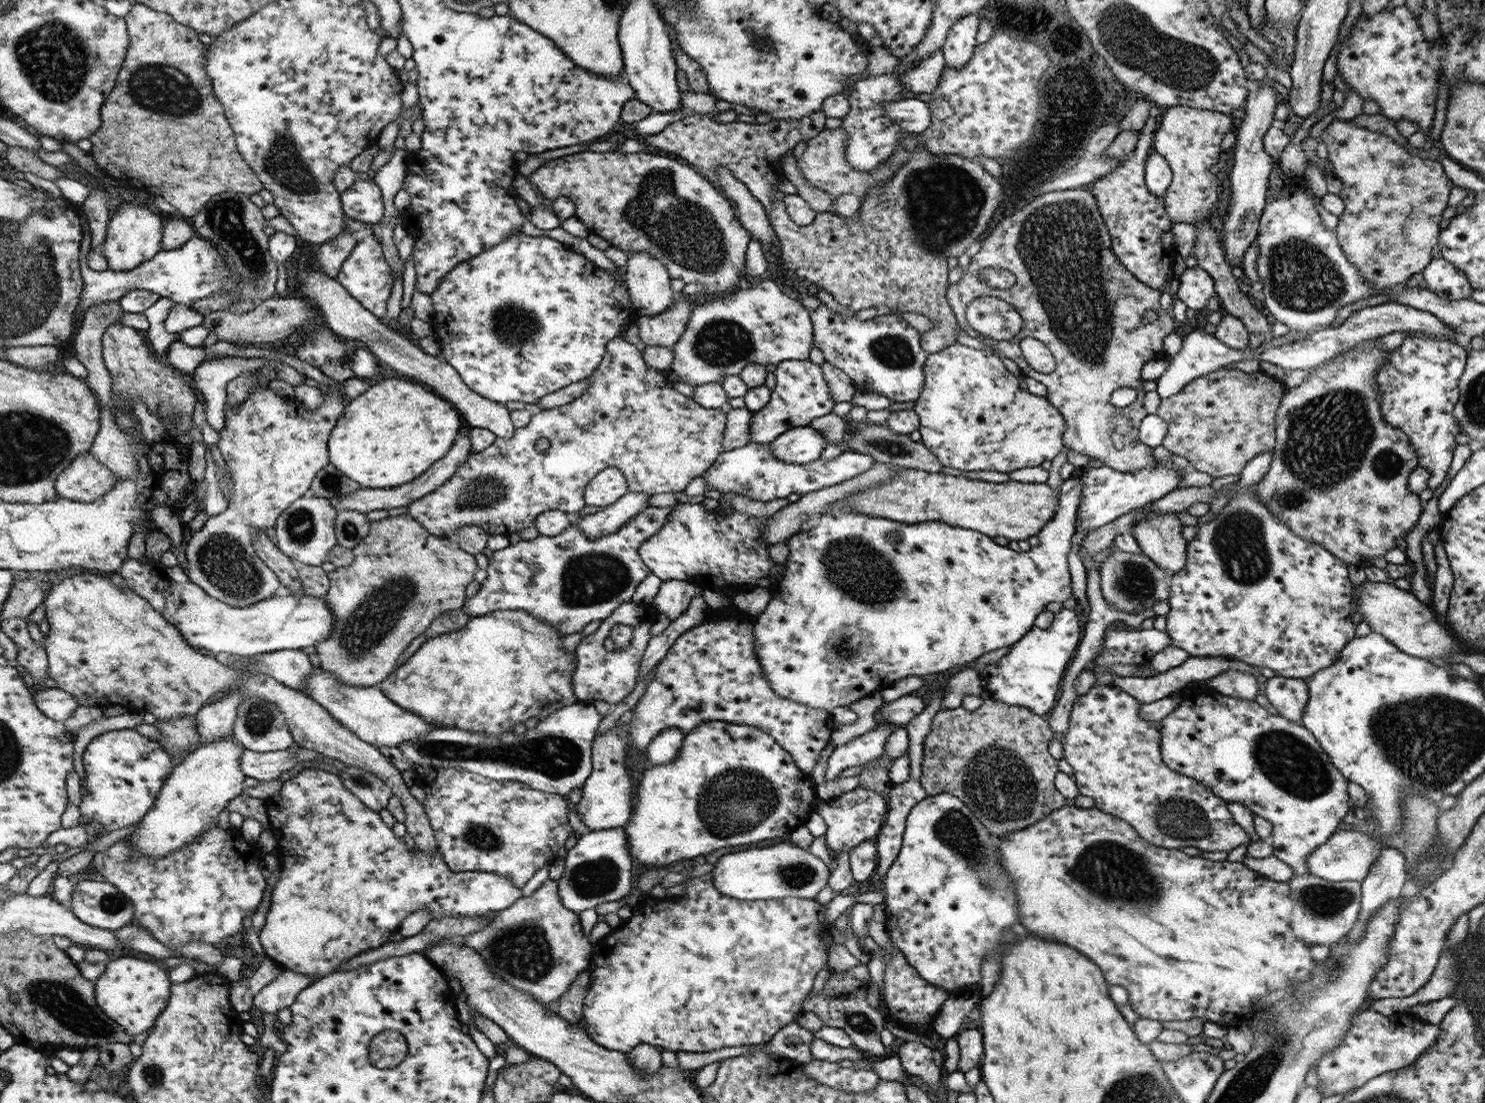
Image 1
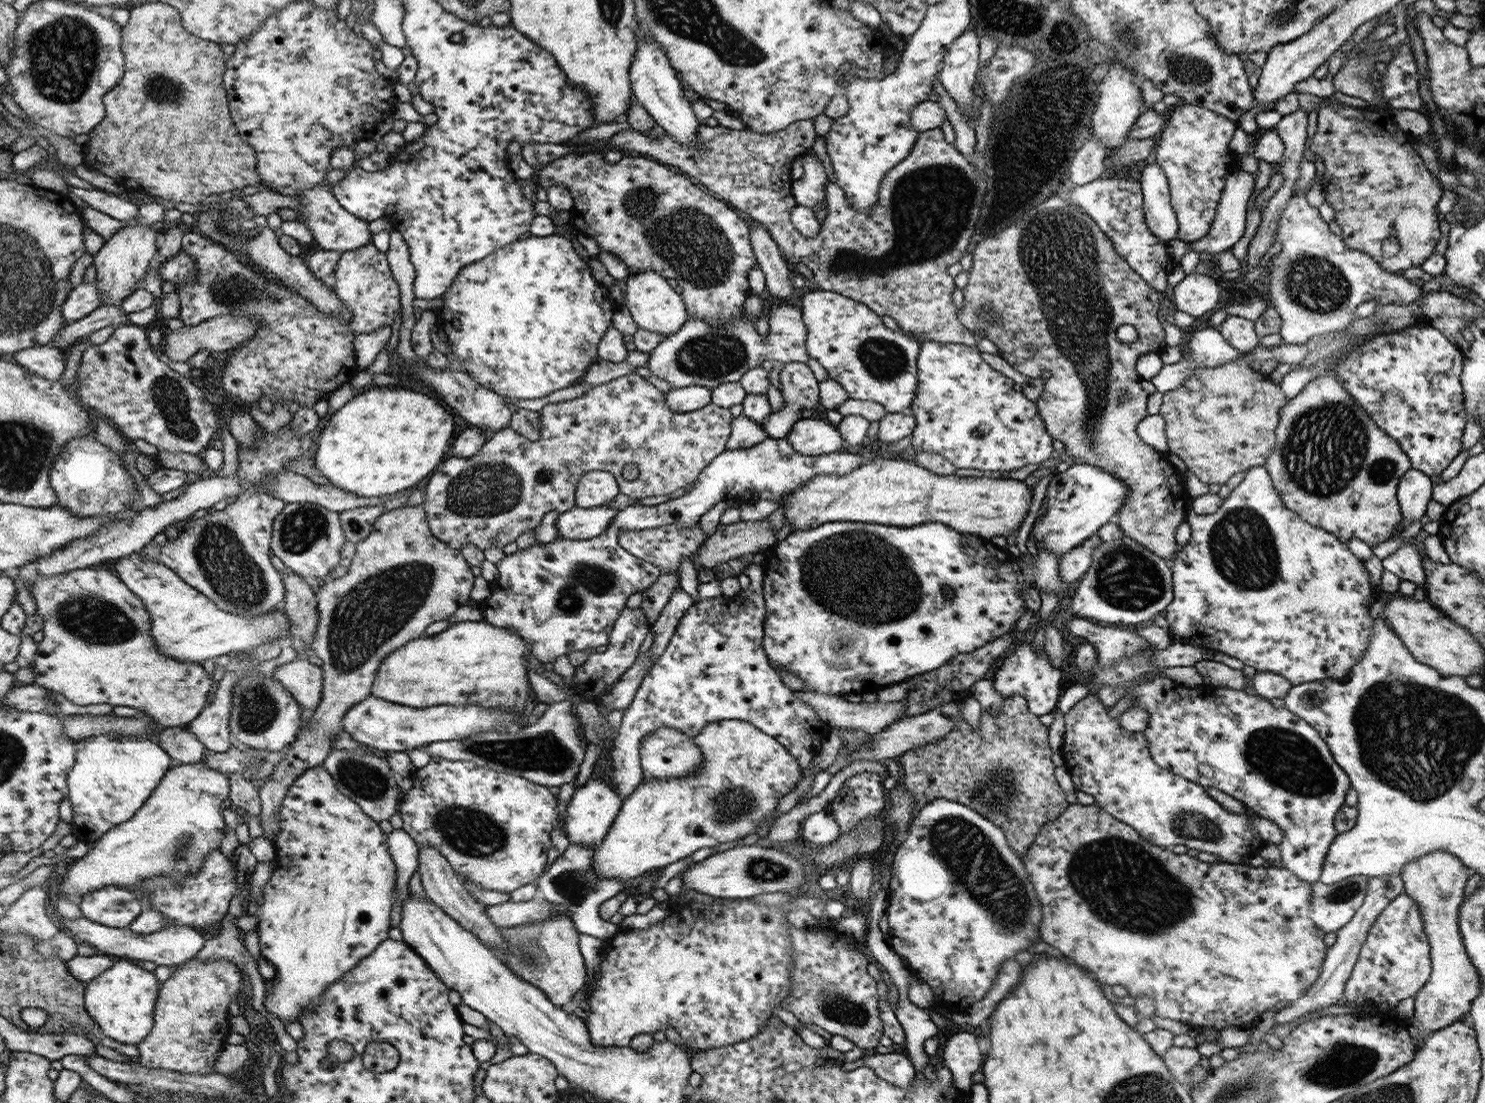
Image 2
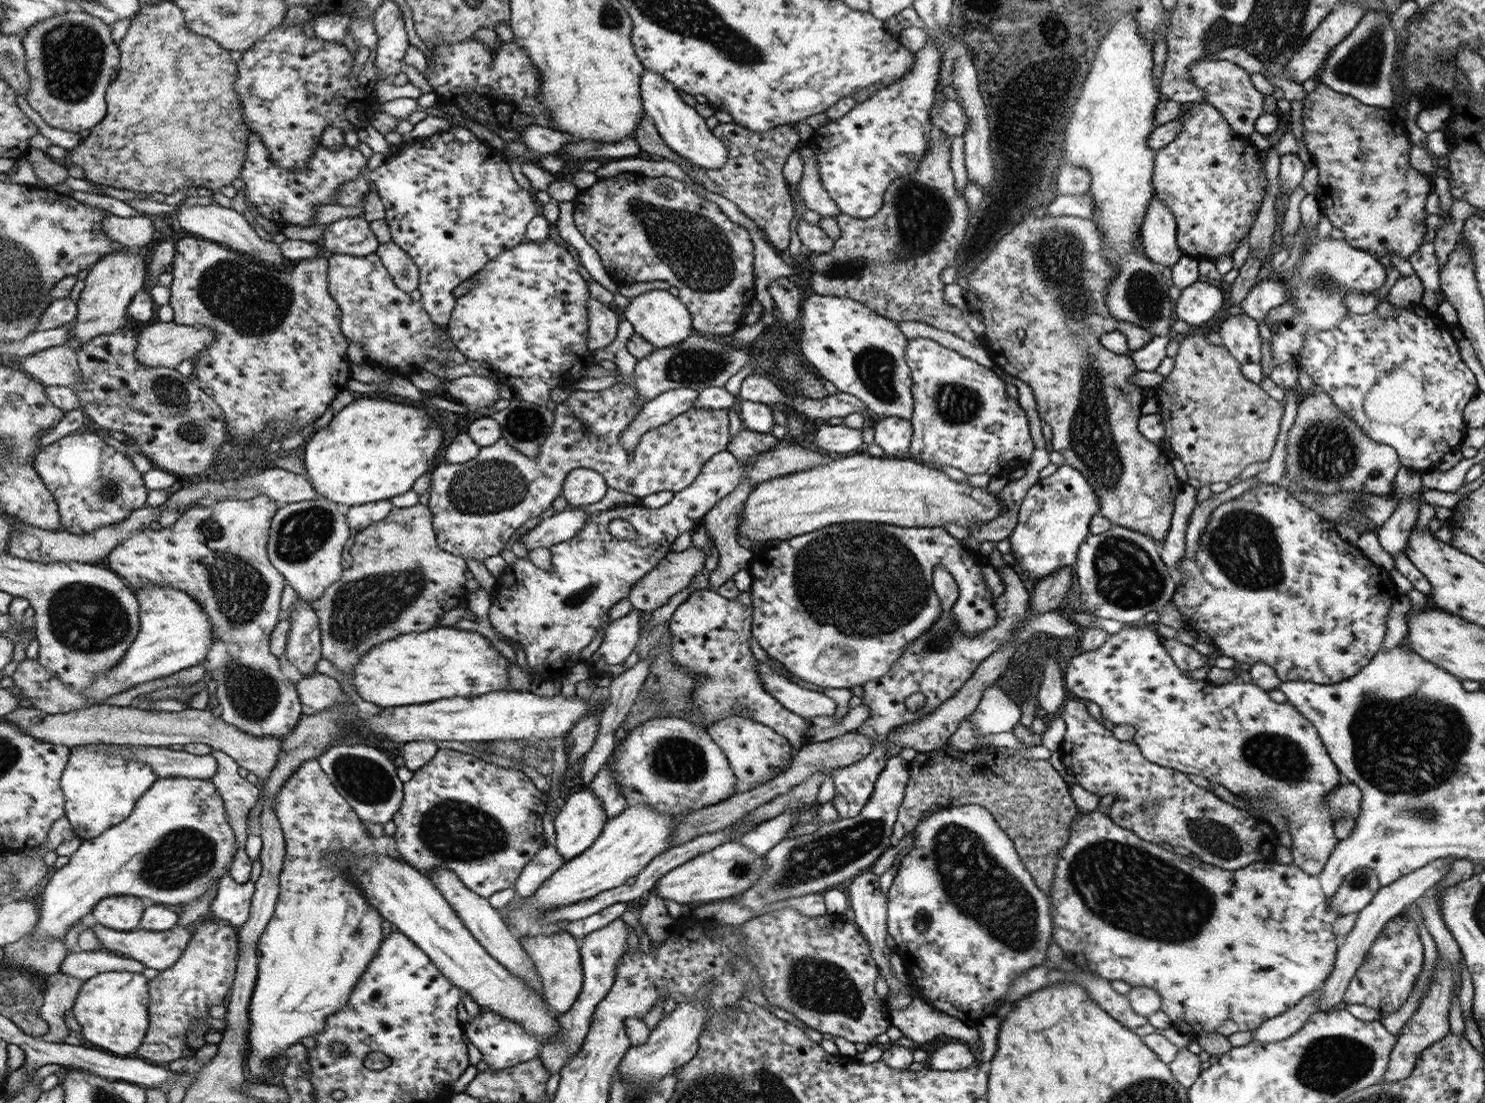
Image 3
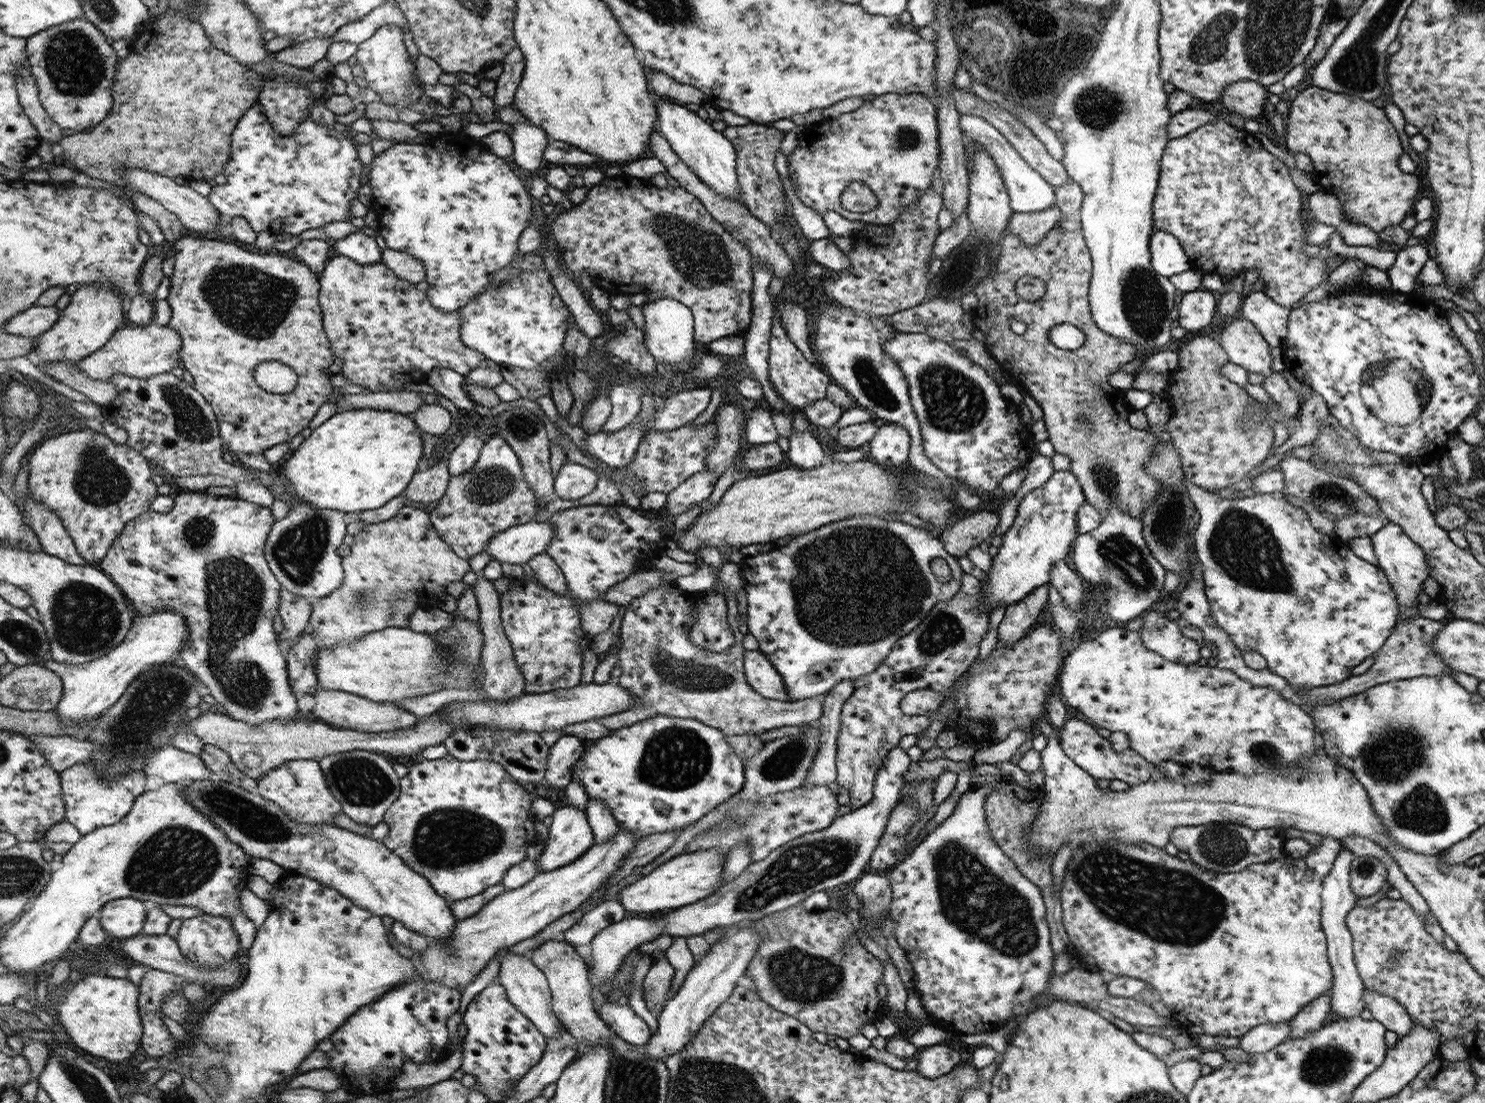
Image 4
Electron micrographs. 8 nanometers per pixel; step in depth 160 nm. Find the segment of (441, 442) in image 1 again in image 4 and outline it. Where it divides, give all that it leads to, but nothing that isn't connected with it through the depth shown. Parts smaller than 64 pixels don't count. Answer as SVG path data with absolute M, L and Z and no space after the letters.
M348 409L347 411L336 413L320 426L312 430L310 436L305 438L302 444L295 450L290 459L282 467L282 476L286 476L292 484L292 490L296 493L296 499L298 502L308 502L316 508L326 508L326 510L340 510L340 512L347 513L360 513L366 510L376 510L382 508L388 501L396 498L399 495L404 494L406 487L412 480L416 468L418 468L418 462L422 458L422 430L404 414L400 414L396 411L388 412L388 410L374 410L374 409Z

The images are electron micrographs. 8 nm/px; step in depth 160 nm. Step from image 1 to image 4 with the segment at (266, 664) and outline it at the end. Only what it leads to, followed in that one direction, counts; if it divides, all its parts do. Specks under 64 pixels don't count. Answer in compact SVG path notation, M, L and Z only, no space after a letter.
M316 690L314 694L314 704L311 710L316 720L327 723L328 725L336 726L342 729L352 729L360 732L388 732L396 729L412 728L419 718L400 708L400 705L395 705L394 702L372 702L368 698L364 698L351 692L341 690Z

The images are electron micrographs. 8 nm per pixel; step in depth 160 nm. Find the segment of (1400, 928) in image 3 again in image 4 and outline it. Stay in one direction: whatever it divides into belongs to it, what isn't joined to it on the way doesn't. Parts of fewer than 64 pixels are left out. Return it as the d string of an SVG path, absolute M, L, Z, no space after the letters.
M1365 988L1362 998L1366 1009L1372 1013L1376 1021L1382 1023L1387 1030L1393 1030L1400 1039L1408 1036L1413 1027L1413 1020L1398 1000L1368 988Z

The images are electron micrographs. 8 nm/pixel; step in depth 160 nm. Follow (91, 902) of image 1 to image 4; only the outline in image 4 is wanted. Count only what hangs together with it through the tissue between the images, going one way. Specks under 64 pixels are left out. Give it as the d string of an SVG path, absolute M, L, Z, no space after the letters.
M121 898L109 901L97 916L102 928L121 939L136 936L143 929L146 918L144 901L135 898Z

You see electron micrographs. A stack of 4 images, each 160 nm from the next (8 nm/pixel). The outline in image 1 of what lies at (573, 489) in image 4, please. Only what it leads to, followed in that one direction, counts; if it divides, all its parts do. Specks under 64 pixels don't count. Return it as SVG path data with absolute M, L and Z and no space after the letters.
M616 467L602 470L589 481L585 489L585 503L589 506L608 507L629 493L625 474Z

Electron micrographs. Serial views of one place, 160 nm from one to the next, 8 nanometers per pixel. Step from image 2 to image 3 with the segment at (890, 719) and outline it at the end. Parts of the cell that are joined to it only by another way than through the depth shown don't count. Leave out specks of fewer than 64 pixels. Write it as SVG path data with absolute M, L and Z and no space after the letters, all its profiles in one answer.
M757 662L757 670L765 689L778 698L783 707L794 711L794 714L807 720L811 717L835 715L835 701L822 691L814 691L812 687L786 675L778 675L766 663Z

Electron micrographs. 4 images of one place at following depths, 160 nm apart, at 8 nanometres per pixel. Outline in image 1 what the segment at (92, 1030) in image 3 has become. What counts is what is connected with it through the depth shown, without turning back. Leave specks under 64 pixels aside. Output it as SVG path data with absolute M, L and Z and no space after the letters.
M119 956L109 960L104 973L95 980L94 996L100 1010L120 1023L130 1036L149 1032L161 1017L170 996L170 980L168 974L154 962L138 959L138 957Z

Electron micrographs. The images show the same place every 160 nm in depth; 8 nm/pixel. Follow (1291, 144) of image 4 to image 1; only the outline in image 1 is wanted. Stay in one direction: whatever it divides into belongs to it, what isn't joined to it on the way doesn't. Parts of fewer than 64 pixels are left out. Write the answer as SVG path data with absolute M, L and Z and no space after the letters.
M1334 119L1322 133L1322 138L1324 144L1328 148L1327 160L1333 165L1331 173L1343 182L1342 191L1340 191L1338 196L1343 200L1345 209L1343 213L1338 216L1339 223L1335 232L1346 258L1356 266L1359 275L1364 279L1364 282L1371 284L1373 288L1376 288L1376 291L1382 291L1382 288L1406 284L1407 280L1413 274L1422 272L1433 259L1432 250L1434 250L1435 246L1439 246L1438 237L1439 232L1441 231L1439 223L1442 219L1442 212L1446 210L1449 202L1449 194L1455 186L1454 183L1452 183L1450 178L1444 173L1444 169L1442 169L1442 166L1438 161L1431 162L1430 160L1422 160L1417 156L1412 156L1412 154L1409 154L1402 146L1399 146L1392 141L1387 135L1384 135L1384 133L1370 131L1365 127L1358 127L1352 120Z

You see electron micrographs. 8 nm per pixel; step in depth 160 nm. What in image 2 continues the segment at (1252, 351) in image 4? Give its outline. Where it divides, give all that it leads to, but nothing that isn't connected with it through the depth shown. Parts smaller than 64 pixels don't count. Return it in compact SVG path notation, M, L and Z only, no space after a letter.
M1228 316L1218 326L1218 332L1224 340L1236 350L1247 355L1255 346L1259 345L1259 337L1254 331L1254 321L1240 316Z

